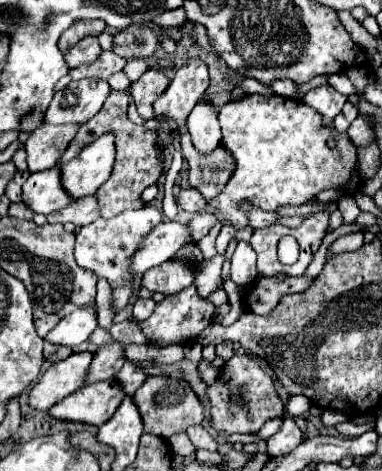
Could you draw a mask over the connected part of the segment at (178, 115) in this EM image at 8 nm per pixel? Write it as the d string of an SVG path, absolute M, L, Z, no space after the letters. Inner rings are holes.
M188 59L188 63L176 73L170 87L154 103L158 115L170 115L178 125L184 125L188 113L208 87L208 67L200 59Z

